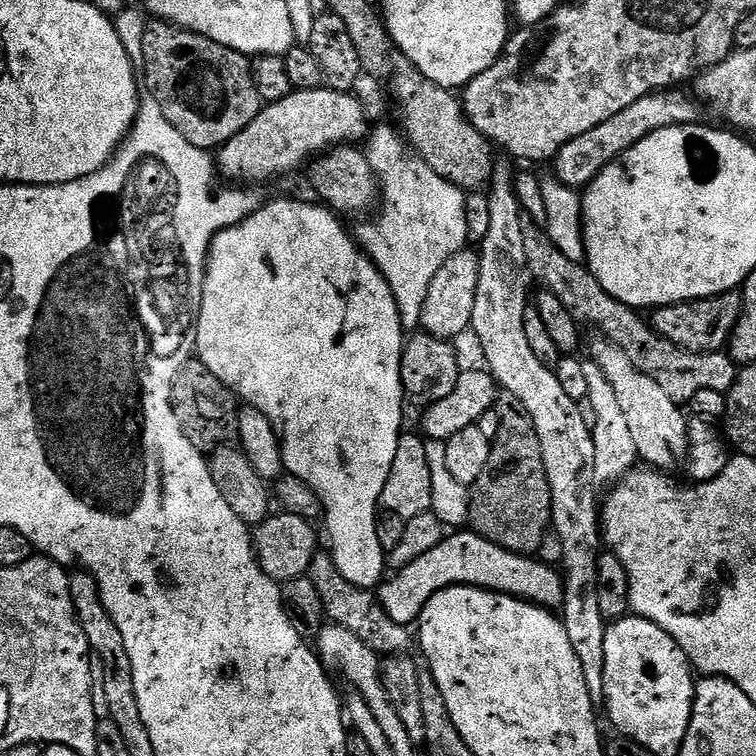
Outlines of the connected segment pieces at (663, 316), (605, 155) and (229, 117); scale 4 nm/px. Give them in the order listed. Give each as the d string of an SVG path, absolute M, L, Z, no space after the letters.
M737 290L723 292L720 296L712 296L708 300L687 300L681 304L667 304L661 308L653 308L650 312L652 329L662 338L674 342L687 352L719 352L727 349L732 339L732 331L738 326L738 318L744 309L744 293Z
M680 90L651 92L648 96L638 98L638 102L634 102L634 106L626 106L622 114L614 114L614 118L602 122L602 126L594 126L594 130L586 130L586 134L578 134L578 138L566 142L554 161L555 179L571 188L583 190L594 178L598 178L598 174L602 174L602 170L606 170L606 166L610 166L610 162L614 162L642 138L675 124L701 123L701 105L692 100L687 100Z
M153 19L142 38L142 54L142 80L147 95L158 98L158 106L162 106L162 114L166 114L170 126L174 126L174 130L178 130L178 134L182 134L182 138L186 138L186 142L196 148L218 150L230 142L234 134L246 130L246 126L258 118L262 101L252 73L252 60L241 52L230 50L202 34L194 34L176 24Z

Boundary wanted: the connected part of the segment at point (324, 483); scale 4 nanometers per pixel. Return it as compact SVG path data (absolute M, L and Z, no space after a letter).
M272 200L269 204L268 201L261 203L252 215L240 224L220 232L212 240L212 248L208 251L208 273L204 279L204 297L196 323L195 355L210 370L210 374L214 374L228 389L236 393L245 405L257 408L270 420L280 439L285 473L294 478L302 478L302 482L306 482L306 486L310 486L310 490L314 490L314 494L318 494L322 502L322 520L323 523L328 523L328 536L332 539L330 555L342 578L346 578L346 582L354 582L354 586L372 590L386 576L386 553L382 542L378 542L376 517L381 507L380 496L390 477L391 467L394 466L399 438L404 428L406 397L400 363L406 343L406 329L400 321L398 302L394 298L392 287L388 285L378 266L356 243L355 235L344 229L345 221L323 203L315 203L307 204L304 200Z

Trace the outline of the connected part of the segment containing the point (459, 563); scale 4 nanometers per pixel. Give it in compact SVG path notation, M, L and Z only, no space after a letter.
M456 530L445 535L434 550L422 554L405 568L395 573L396 577L385 579L379 585L380 605L394 618L394 622L405 626L417 623L430 598L447 588L467 586L486 588L490 592L503 592L505 596L516 596L529 604L539 604L549 610L561 607L564 598L564 581L561 573L543 559L528 554L511 552L471 530Z

